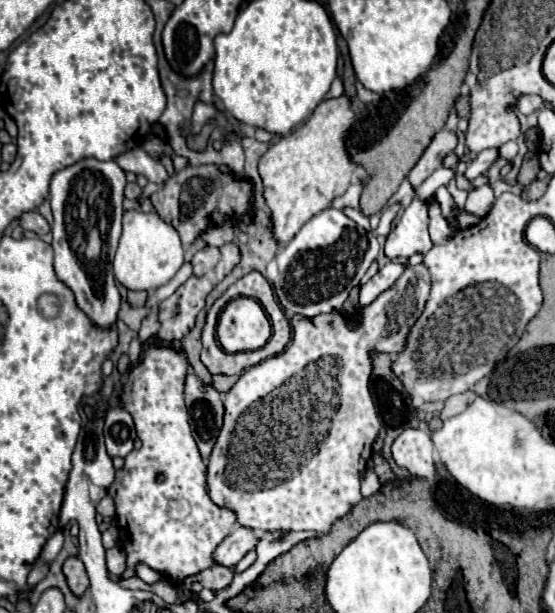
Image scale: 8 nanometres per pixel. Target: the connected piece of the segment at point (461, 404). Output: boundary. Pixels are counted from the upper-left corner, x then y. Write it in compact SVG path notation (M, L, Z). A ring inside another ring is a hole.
M470 390L470 392L464 392L464 394L456 394L456 396L450 396L446 402L444 402L444 410L440 412L440 418L446 420L446 418L452 418L456 414L460 414L464 408L468 408L468 404L472 404L472 400L476 398L476 394Z

